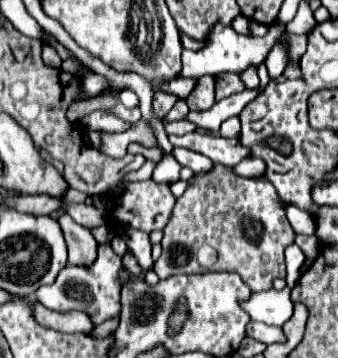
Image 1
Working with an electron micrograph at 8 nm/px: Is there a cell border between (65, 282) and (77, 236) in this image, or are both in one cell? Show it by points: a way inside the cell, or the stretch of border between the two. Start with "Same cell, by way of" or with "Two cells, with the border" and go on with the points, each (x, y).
Two cells, with the border (67, 265), (89, 266), (90, 264), (93, 264), (97, 256), (97, 247), (99, 245)

